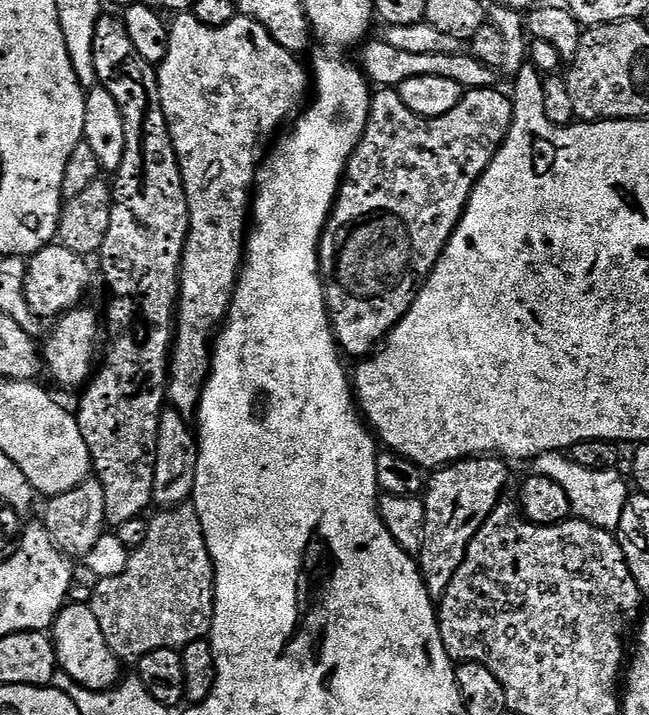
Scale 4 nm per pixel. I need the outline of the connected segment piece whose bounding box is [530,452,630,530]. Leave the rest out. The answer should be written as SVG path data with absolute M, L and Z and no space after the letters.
M544 452L531 461L531 471L542 478L550 478L550 482L558 482L562 490L566 490L566 498L570 498L573 513L579 519L590 522L599 528L619 529L622 522L622 510L626 506L630 489L629 481L619 475L616 470L586 470L586 466L578 466L571 455L564 452Z

